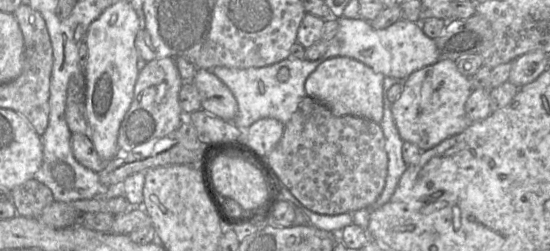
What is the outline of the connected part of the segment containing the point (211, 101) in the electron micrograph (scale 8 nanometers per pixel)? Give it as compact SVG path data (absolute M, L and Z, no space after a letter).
M197 69L192 80L200 97L202 109L226 121L233 121L238 103L231 90L211 70Z

